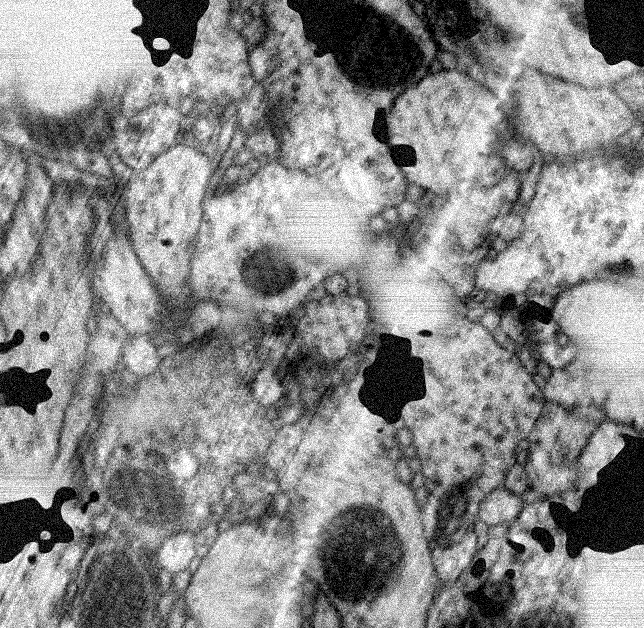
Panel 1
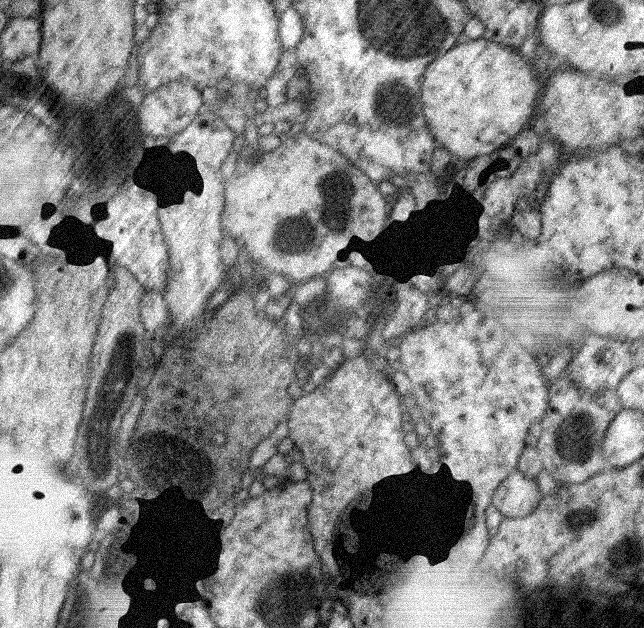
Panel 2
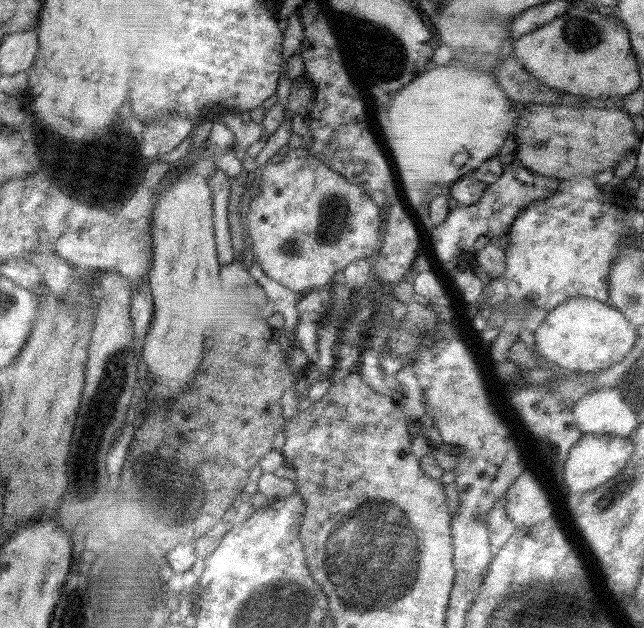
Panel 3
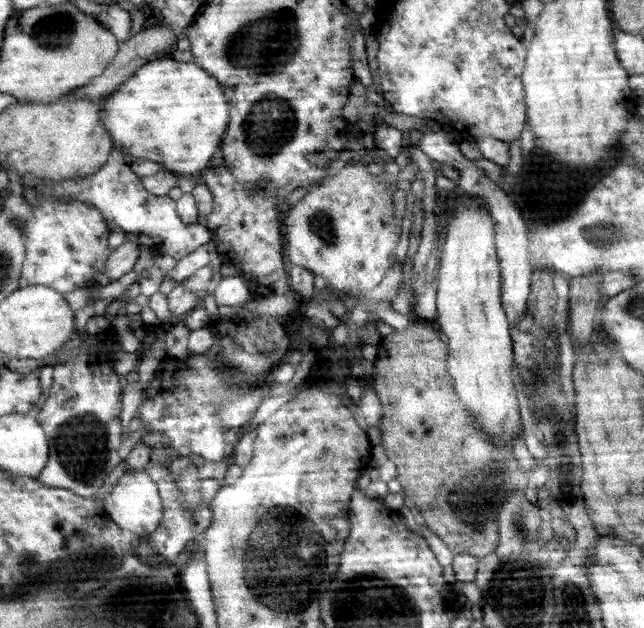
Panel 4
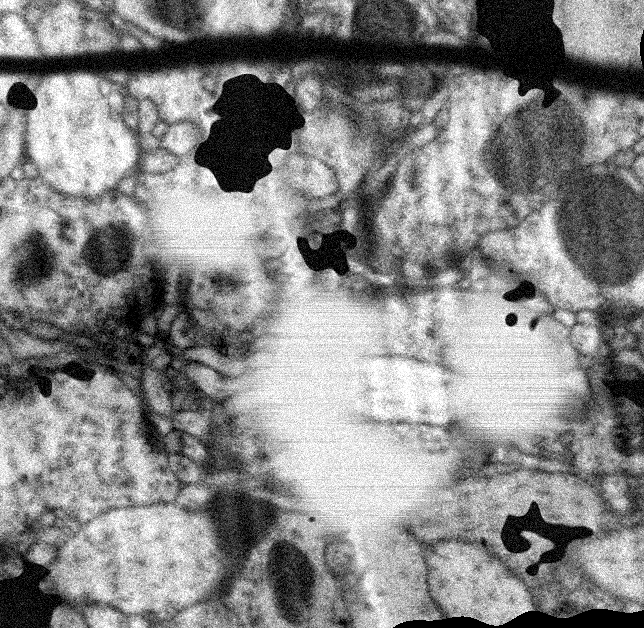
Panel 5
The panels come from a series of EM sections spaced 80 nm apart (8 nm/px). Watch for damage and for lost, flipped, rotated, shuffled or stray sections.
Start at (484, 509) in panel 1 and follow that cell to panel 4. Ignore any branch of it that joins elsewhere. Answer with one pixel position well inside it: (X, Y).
(135, 504)

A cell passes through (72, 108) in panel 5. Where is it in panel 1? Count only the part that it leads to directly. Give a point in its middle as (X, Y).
(447, 129)

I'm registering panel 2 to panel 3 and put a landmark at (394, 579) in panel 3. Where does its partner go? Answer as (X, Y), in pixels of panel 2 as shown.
(395, 565)

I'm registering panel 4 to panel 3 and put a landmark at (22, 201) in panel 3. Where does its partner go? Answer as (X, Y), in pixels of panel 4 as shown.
(631, 206)

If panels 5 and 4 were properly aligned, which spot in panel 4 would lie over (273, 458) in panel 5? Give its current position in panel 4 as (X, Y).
(501, 242)

